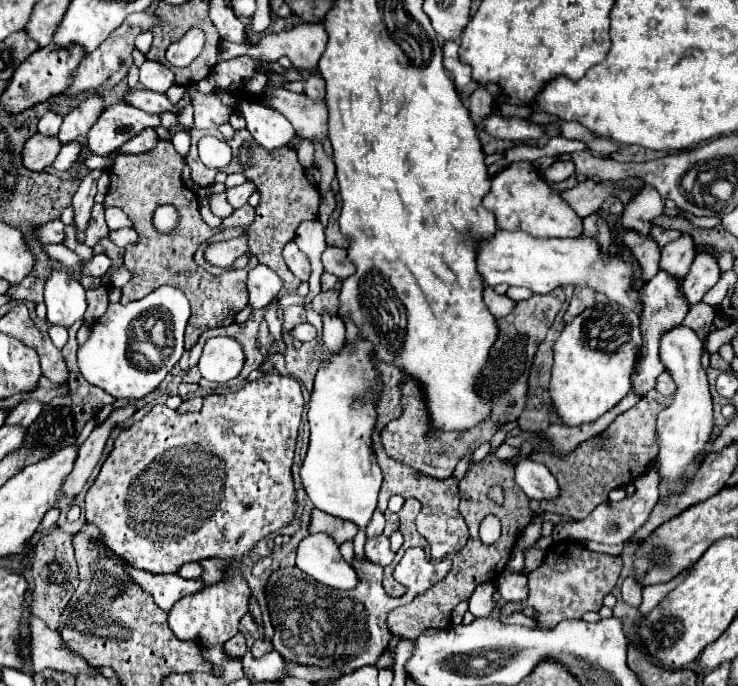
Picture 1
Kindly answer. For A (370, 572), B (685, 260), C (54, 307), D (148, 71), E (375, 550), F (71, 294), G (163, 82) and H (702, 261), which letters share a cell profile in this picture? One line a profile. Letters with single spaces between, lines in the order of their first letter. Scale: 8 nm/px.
A
B
C F
D G
E
H

